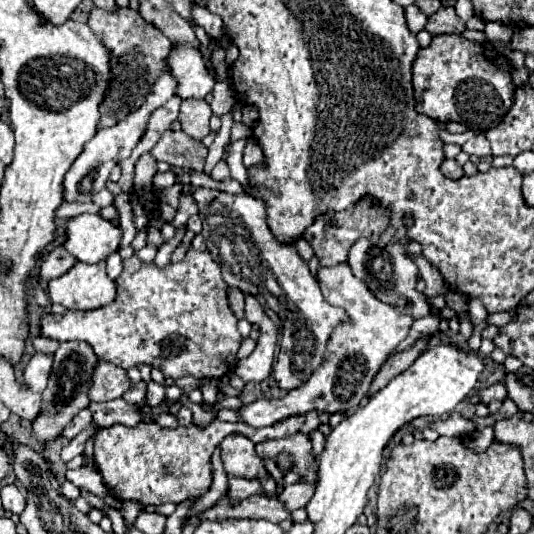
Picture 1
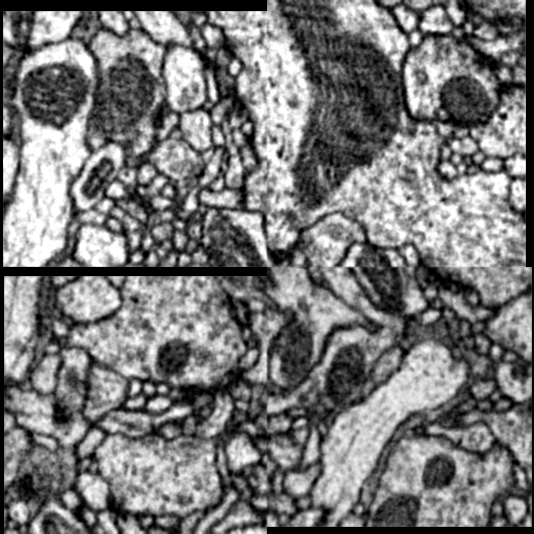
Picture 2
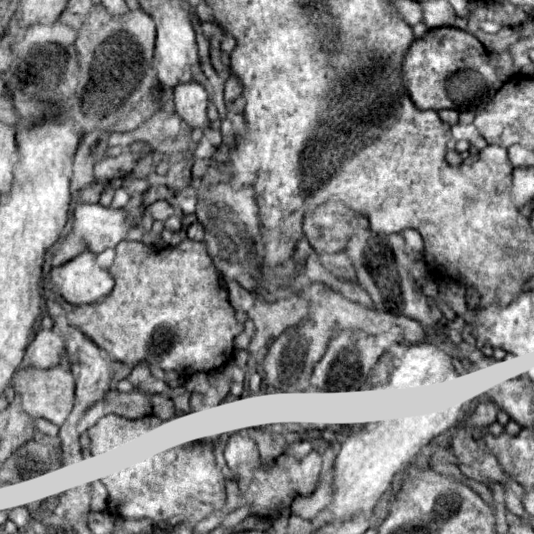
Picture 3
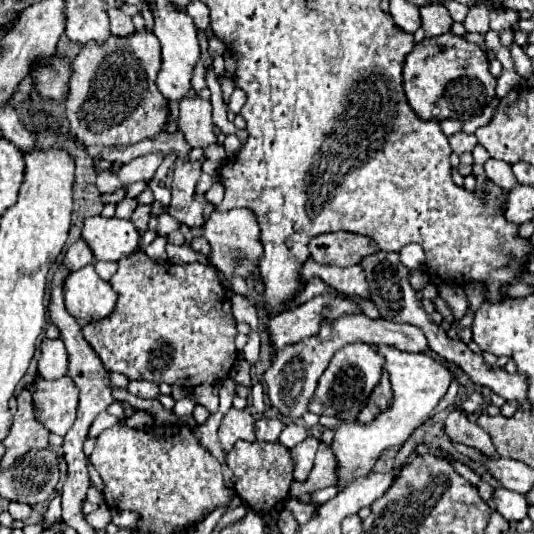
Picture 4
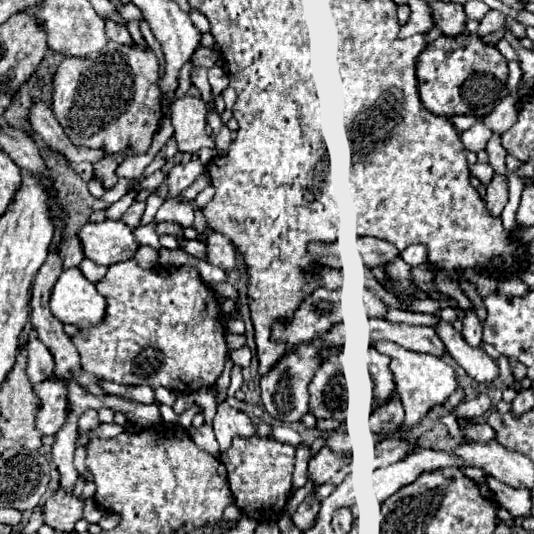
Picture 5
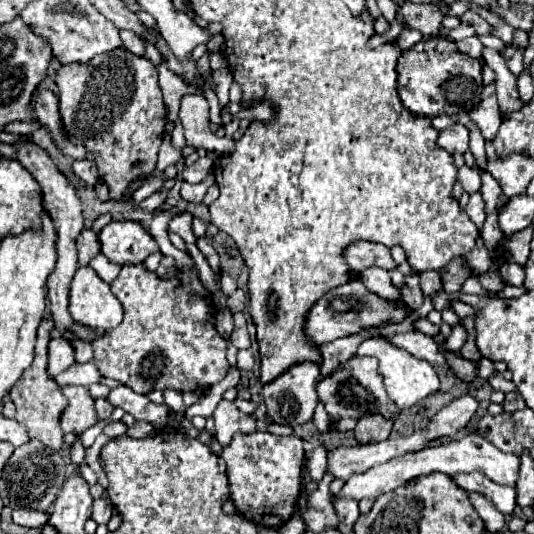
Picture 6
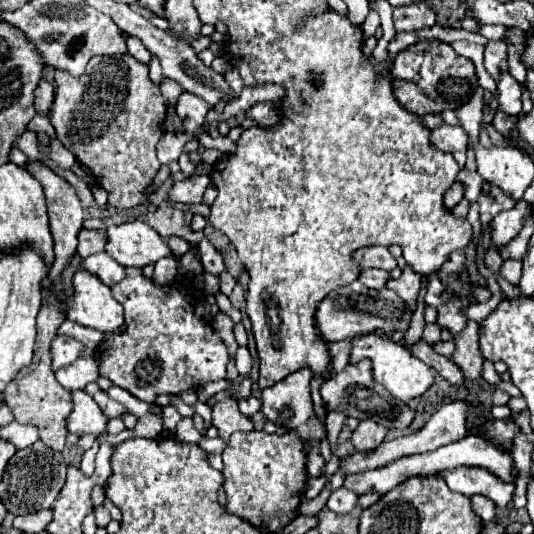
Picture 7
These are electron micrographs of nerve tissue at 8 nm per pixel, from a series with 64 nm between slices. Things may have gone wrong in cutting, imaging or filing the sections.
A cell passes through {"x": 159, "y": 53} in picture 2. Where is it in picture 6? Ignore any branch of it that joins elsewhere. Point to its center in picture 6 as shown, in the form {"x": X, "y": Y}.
{"x": 113, "y": 106}

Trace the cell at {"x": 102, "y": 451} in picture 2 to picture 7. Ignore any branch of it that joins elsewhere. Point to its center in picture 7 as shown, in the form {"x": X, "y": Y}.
{"x": 168, "y": 495}

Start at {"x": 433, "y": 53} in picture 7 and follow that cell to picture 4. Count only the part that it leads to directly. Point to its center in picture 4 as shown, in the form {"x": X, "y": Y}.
{"x": 446, "y": 77}

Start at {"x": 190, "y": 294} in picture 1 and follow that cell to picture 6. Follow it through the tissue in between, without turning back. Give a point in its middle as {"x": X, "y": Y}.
{"x": 169, "y": 340}

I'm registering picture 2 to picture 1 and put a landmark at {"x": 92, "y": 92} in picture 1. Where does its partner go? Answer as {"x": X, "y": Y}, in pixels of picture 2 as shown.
{"x": 94, "y": 103}

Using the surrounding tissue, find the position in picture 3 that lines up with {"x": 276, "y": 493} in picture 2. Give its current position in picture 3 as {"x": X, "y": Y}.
{"x": 284, "y": 516}

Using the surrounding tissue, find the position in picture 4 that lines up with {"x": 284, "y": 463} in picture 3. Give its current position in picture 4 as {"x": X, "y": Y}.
{"x": 280, "y": 448}

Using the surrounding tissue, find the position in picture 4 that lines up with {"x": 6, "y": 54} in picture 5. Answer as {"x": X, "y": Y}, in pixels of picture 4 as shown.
{"x": 16, "y": 53}

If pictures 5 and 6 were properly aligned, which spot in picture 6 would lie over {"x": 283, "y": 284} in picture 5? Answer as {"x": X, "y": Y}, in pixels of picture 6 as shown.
{"x": 290, "y": 283}

